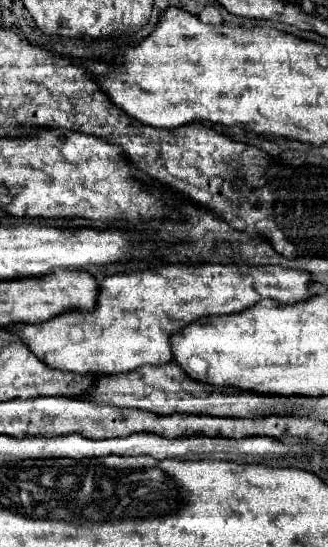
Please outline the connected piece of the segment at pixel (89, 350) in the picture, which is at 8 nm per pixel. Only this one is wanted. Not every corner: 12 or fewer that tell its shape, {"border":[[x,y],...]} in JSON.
{"border":[[158,265],[100,281],[92,313],[18,325],[54,369],[174,361],[170,339],[260,299],[310,299],[280,265]]}

